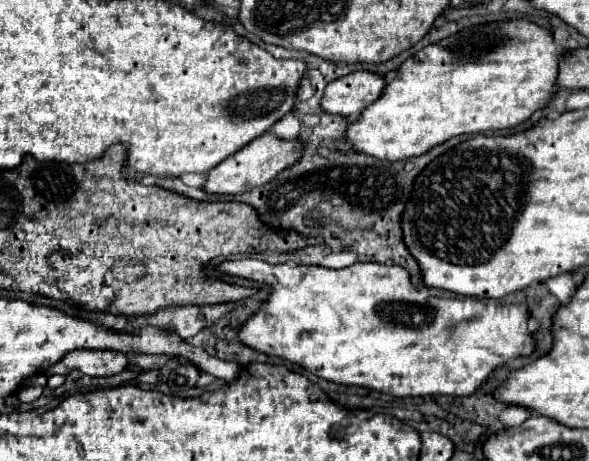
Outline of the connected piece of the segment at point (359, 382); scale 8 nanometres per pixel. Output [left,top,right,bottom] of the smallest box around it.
[216,259,534,397]

